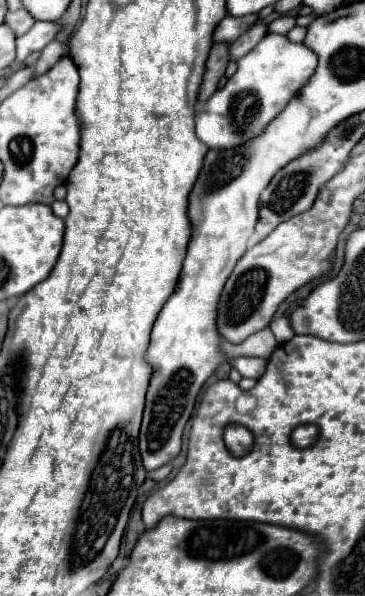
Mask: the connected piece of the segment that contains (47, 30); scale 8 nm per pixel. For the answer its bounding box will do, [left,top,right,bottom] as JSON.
[16,21,58,63]

